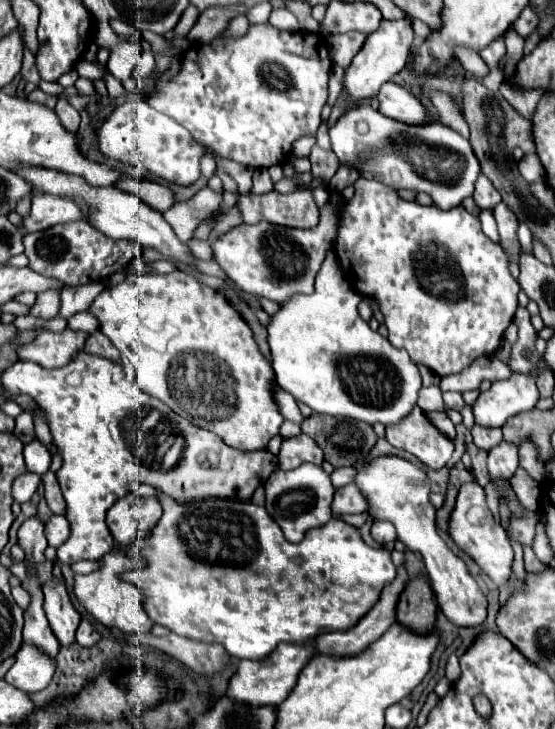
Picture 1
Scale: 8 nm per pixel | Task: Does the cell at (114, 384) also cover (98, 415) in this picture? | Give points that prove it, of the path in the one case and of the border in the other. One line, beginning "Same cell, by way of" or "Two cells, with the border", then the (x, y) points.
Same cell, by way of (106, 400)

